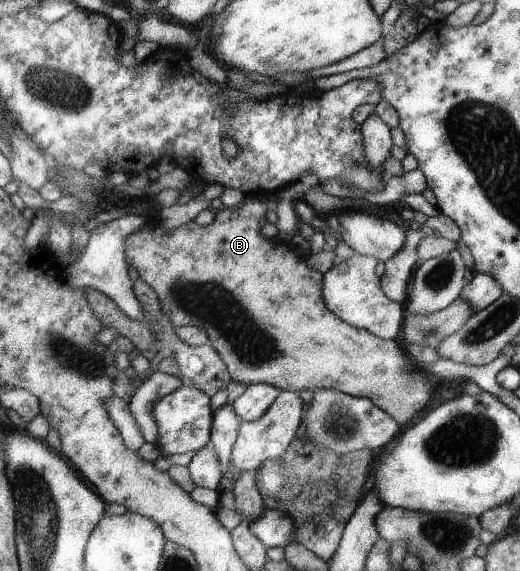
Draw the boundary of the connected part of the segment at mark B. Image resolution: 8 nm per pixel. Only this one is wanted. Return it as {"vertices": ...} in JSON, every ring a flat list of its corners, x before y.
{"vertices":[[268,195,244,196,244,200,232,209,221,209,216,213,216,221,213,225,203,227,198,225,195,220,175,231,165,231,165,228,159,224,157,227,149,225,139,229,137,233,129,235,125,239,125,249,127,249,127,257,132,270,136,270,143,281,147,281,153,290,156,291,161,299,161,307,163,313,172,319,172,323,177,327,196,326,203,328,209,335,210,344,220,353,223,361,229,369,231,378,235,382,241,384,257,384,269,383,275,385,282,391,290,390,293,392,309,391,315,389,335,389,336,391,351,395,352,397,363,397,366,400,373,401,386,413,395,419,403,428,409,426,413,419,419,413,427,413,433,409,436,403,439,381,434,379,427,371,424,371,421,366,405,351,400,340,385,340,381,337,376,337,374,334,368,333,366,330,357,328,342,321,341,318,334,315,326,305,323,299,323,277,317,269,307,265,307,251,294,246,292,242,282,240,281,238,267,239,261,235,261,229,267,222,267,201]]}

